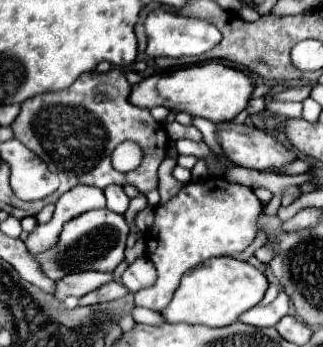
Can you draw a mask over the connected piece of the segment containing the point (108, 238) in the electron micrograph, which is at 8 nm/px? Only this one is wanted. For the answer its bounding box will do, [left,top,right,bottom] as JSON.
[33,208,129,280]

